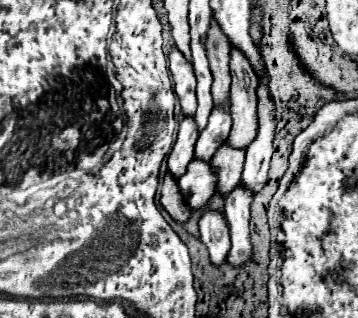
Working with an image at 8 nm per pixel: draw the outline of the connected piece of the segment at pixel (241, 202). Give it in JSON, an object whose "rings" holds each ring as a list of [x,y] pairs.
{"rings":[[[234,188],[226,196],[224,204],[224,218],[230,230],[230,250],[226,262],[234,268],[246,264],[252,258],[252,242],[250,242],[250,204],[252,192],[246,188]]]}

